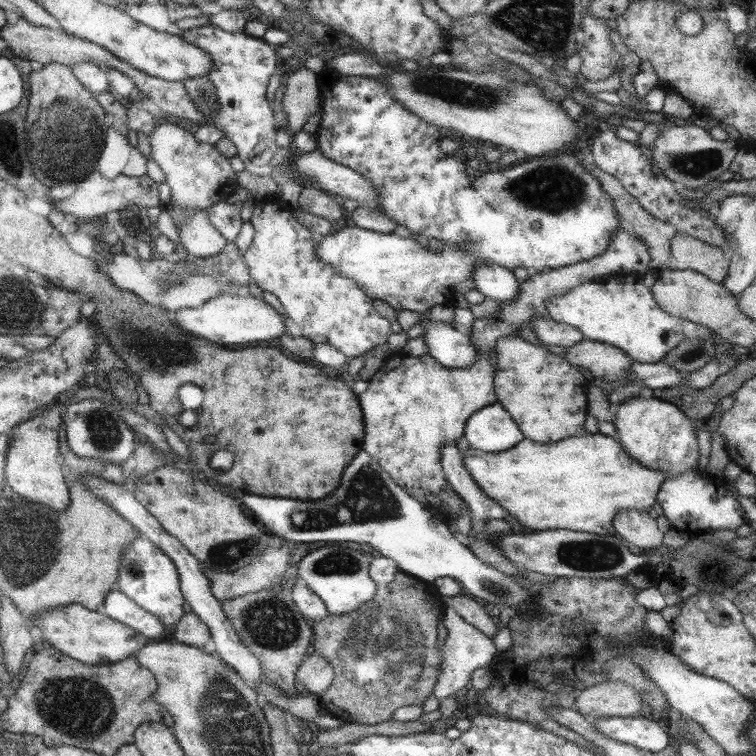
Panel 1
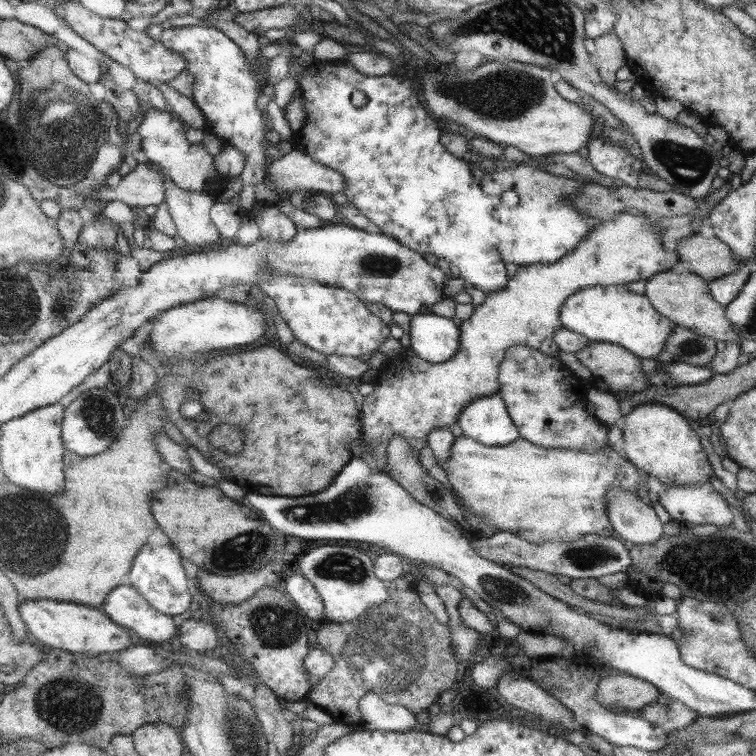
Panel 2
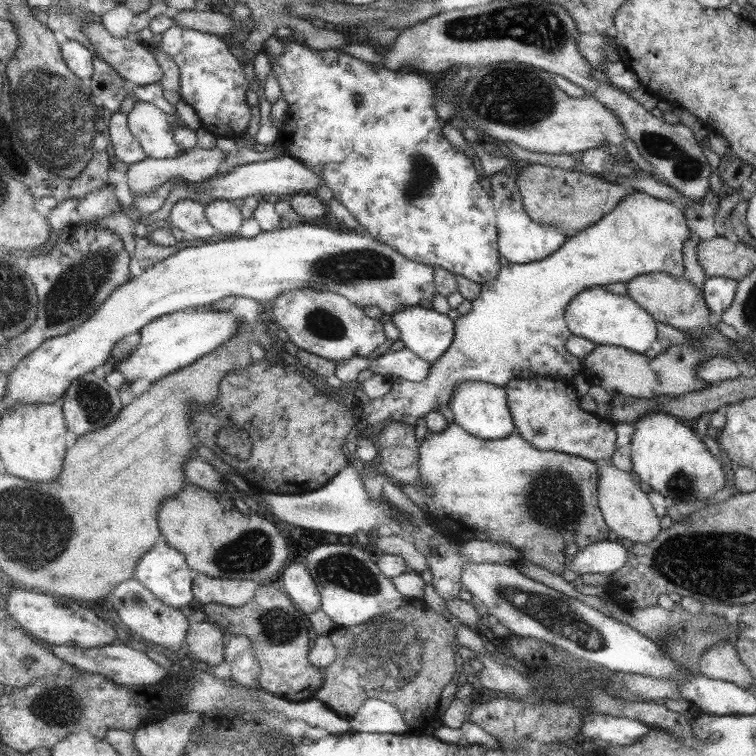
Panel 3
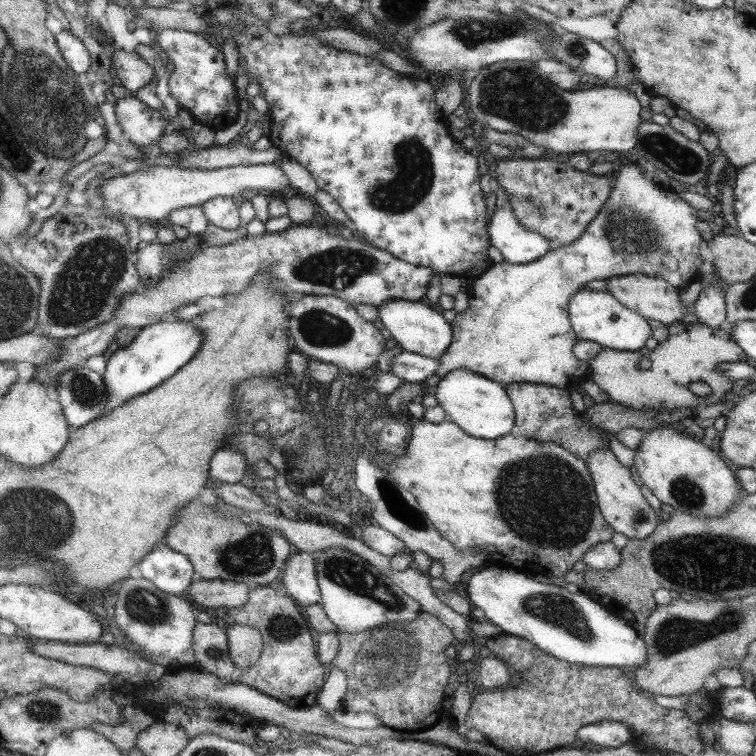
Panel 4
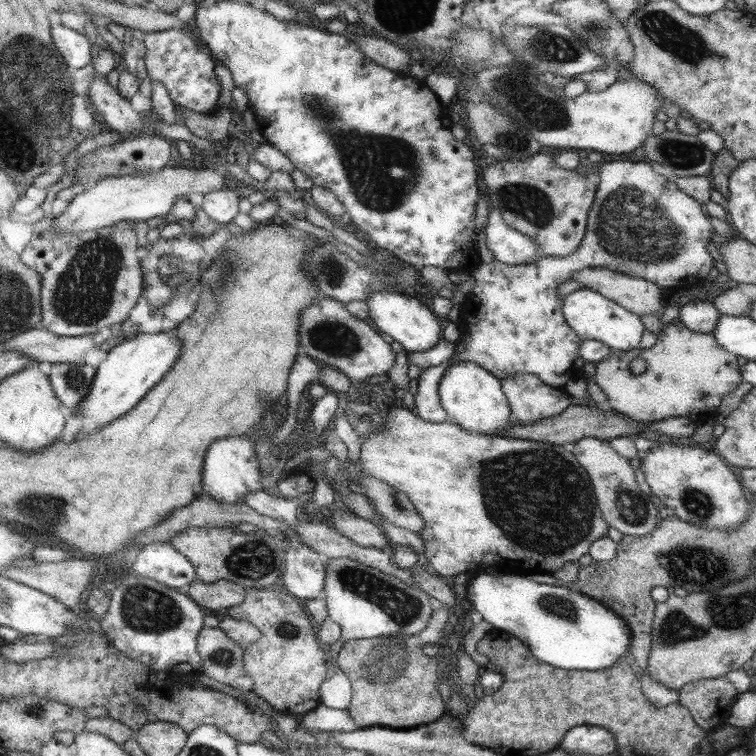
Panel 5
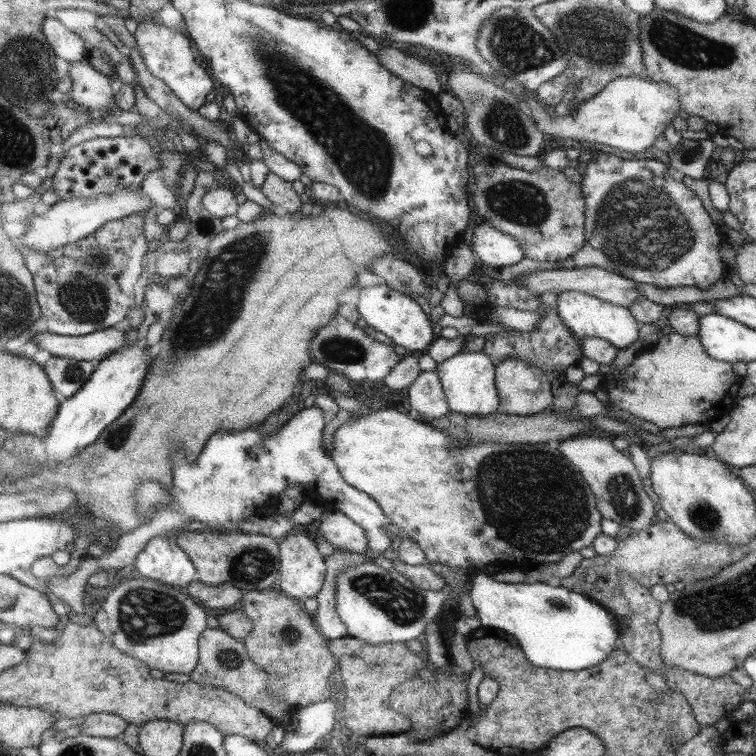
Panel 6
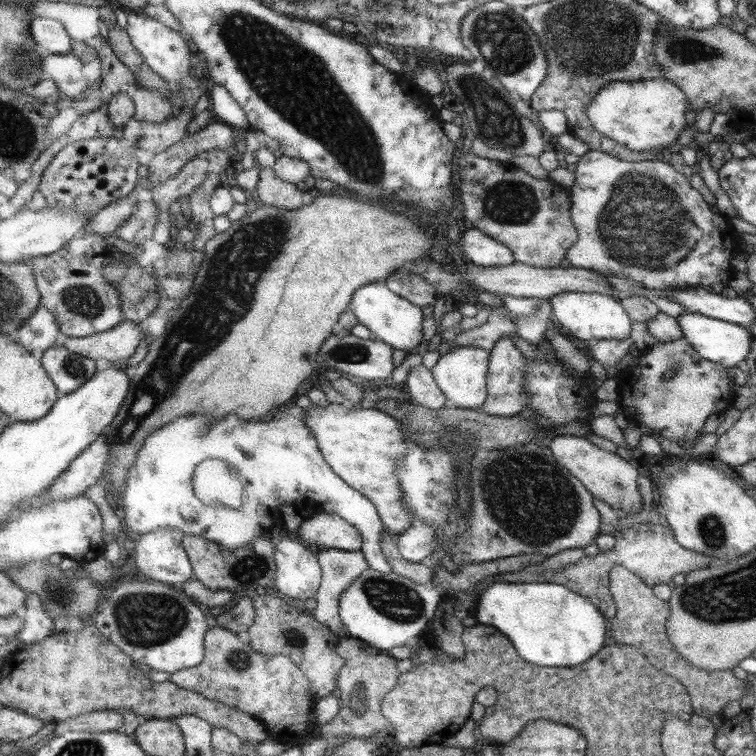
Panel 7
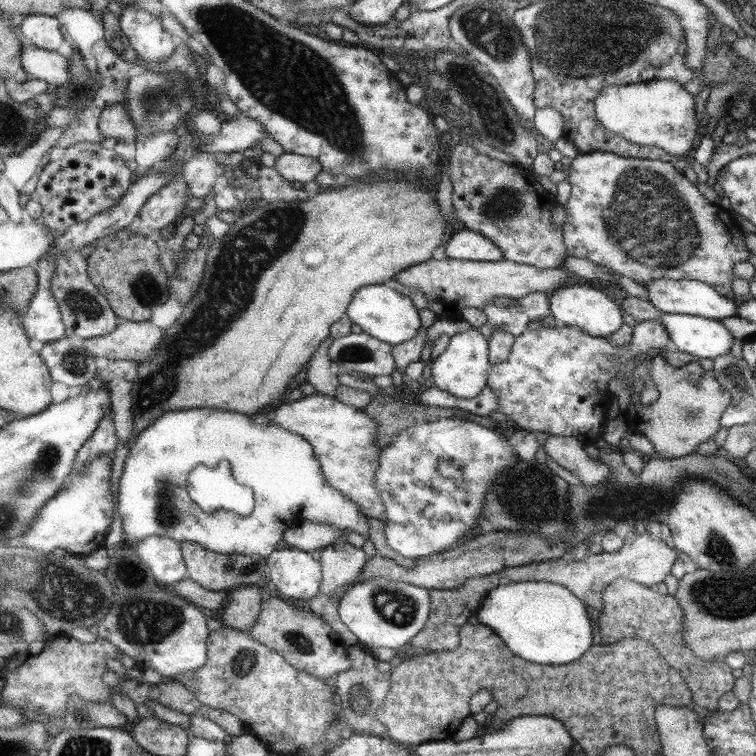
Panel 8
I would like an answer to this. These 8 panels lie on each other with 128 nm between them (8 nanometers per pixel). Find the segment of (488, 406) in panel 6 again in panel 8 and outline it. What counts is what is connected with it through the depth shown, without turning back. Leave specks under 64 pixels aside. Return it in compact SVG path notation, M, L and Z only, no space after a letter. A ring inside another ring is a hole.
M468 326L465 330L452 334L443 352L431 361L429 380L440 391L468 399L487 388L490 369L488 340L475 328Z

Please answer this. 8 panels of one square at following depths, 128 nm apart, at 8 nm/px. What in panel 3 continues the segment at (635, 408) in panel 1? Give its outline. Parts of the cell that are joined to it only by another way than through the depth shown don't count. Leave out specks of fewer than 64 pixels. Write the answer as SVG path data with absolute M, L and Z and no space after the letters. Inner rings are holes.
M653 412L632 424L634 433L630 441L630 464L633 475L659 492L670 503L682 502L689 510L697 510L703 502L715 496L725 486L725 474L721 464L705 450L701 440L670 414Z

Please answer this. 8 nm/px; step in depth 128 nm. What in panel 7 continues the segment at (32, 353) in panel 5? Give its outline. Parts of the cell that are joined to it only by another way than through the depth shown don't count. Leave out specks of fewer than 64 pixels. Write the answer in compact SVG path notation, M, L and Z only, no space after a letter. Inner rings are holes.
M122 320L113 329L103 333L83 338L67 337L61 347L92 361L105 358L109 362L123 362L144 342L144 335L138 323Z

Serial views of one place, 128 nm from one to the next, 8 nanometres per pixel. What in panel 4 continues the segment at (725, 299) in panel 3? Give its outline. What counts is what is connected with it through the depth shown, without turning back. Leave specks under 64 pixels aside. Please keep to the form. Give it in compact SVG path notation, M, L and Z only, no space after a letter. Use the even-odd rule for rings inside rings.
M705 283L697 299L693 302L692 313L697 316L697 323L709 328L722 328L726 315L723 291L710 283Z

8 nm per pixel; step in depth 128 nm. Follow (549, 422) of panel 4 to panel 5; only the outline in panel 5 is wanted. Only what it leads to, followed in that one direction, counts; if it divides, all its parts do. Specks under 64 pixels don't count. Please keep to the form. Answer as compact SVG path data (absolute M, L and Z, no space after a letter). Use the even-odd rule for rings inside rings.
M513 373L501 380L501 389L510 405L510 423L527 426L531 422L541 420L541 417L559 416L567 408L567 396L559 392L559 388L549 386L537 375L529 373Z

